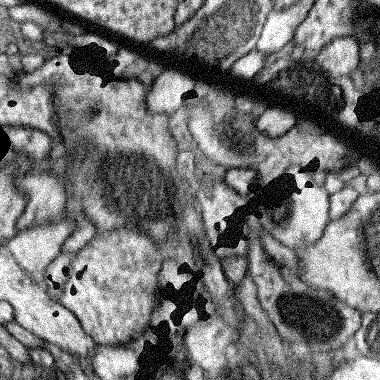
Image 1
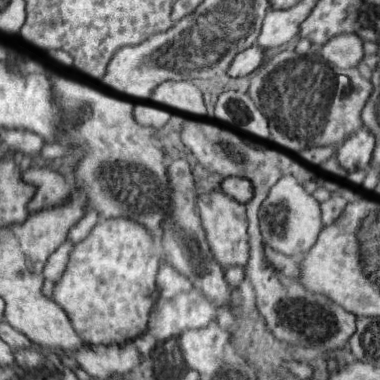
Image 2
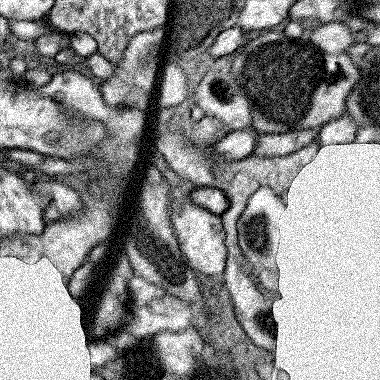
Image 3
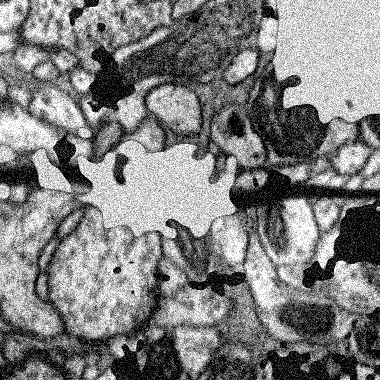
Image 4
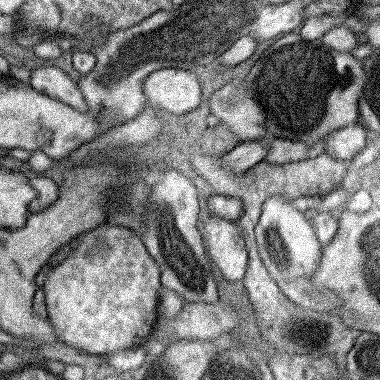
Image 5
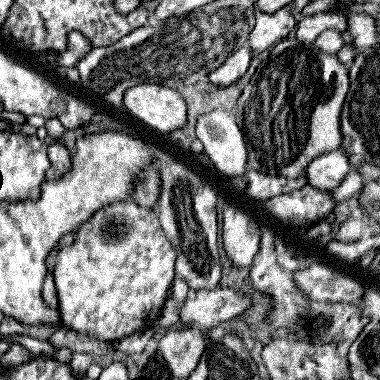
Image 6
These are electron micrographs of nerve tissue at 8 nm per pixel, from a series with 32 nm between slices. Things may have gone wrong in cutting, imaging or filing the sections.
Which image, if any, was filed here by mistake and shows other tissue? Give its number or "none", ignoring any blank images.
none

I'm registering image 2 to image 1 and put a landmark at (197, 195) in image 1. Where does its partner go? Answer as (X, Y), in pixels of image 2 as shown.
(194, 200)

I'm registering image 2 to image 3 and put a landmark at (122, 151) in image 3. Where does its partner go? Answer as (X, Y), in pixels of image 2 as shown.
(105, 133)

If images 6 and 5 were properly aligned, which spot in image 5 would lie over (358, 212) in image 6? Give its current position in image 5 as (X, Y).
(367, 183)

